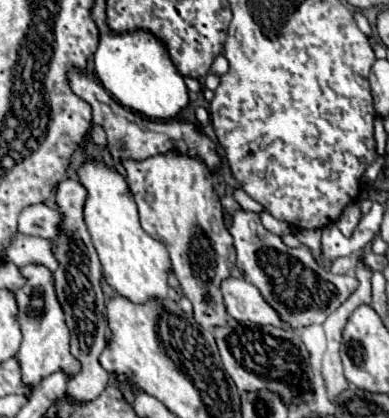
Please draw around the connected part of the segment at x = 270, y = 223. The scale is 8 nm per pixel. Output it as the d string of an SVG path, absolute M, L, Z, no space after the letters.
M262 212L260 214L260 219L267 231L280 237L293 231L288 223L277 220L267 212Z

